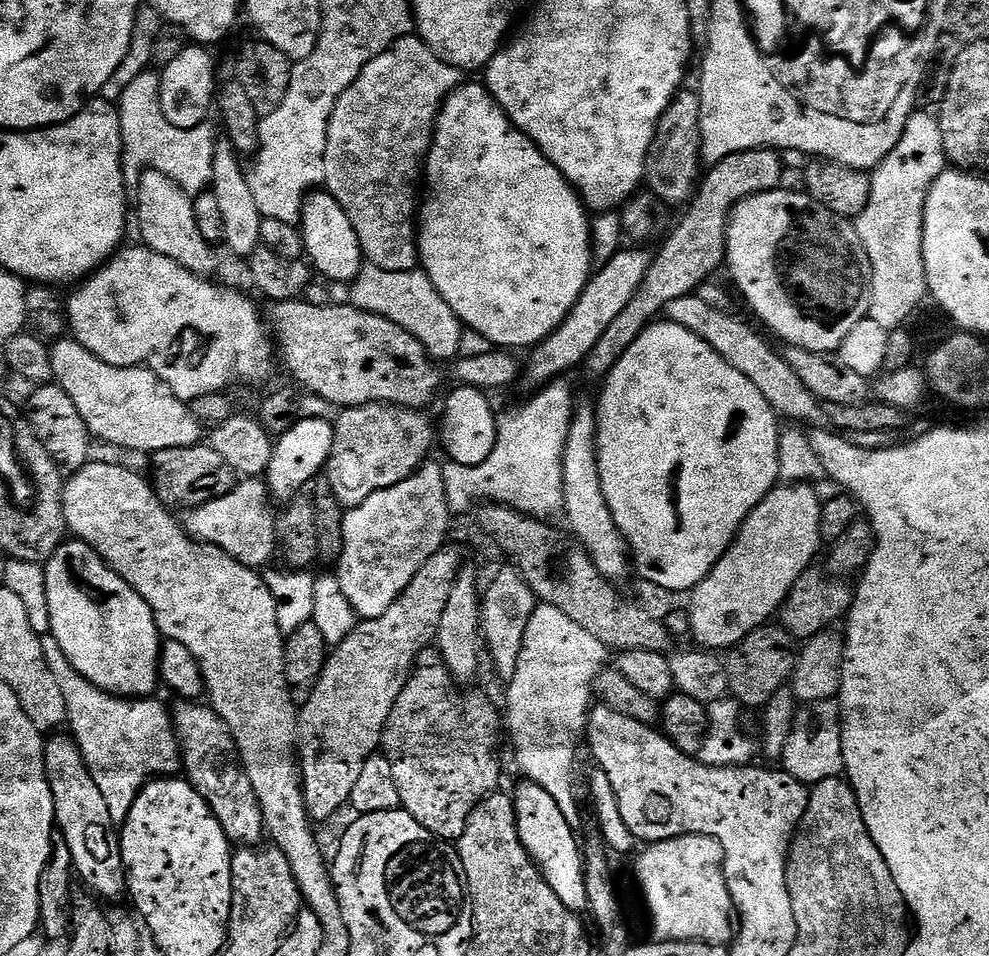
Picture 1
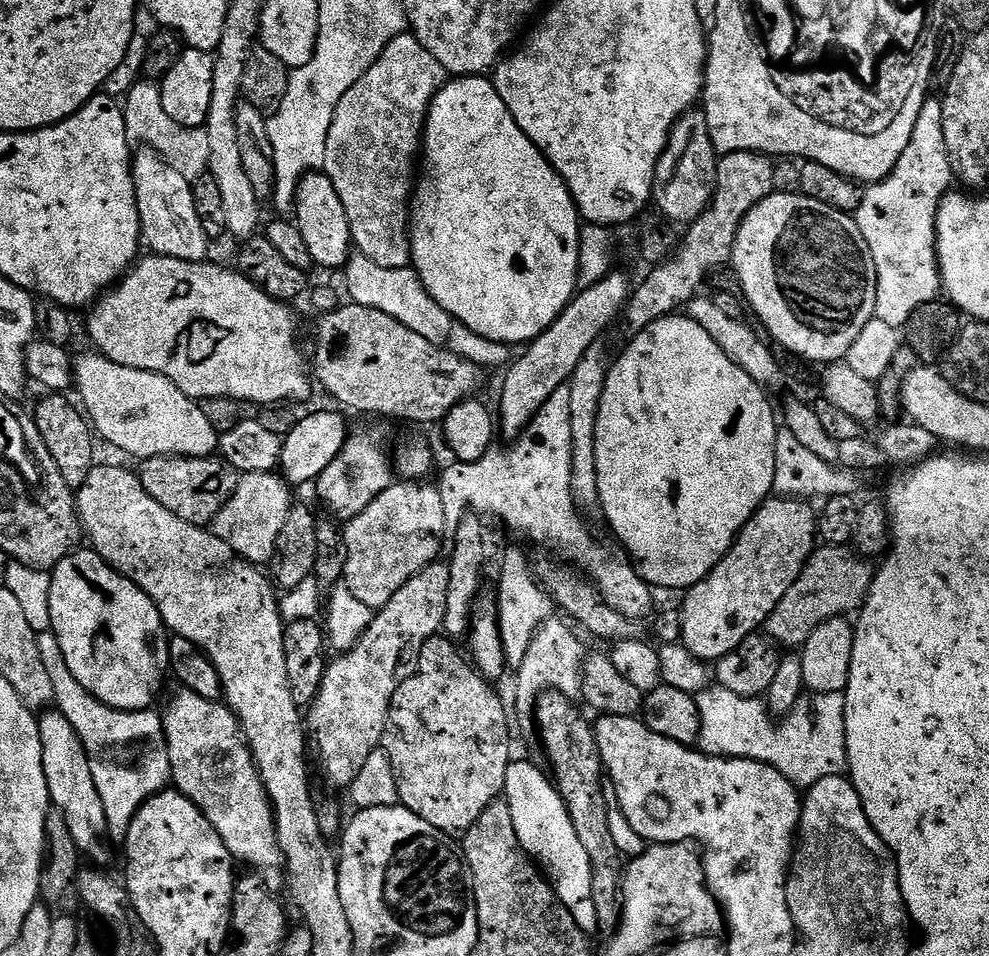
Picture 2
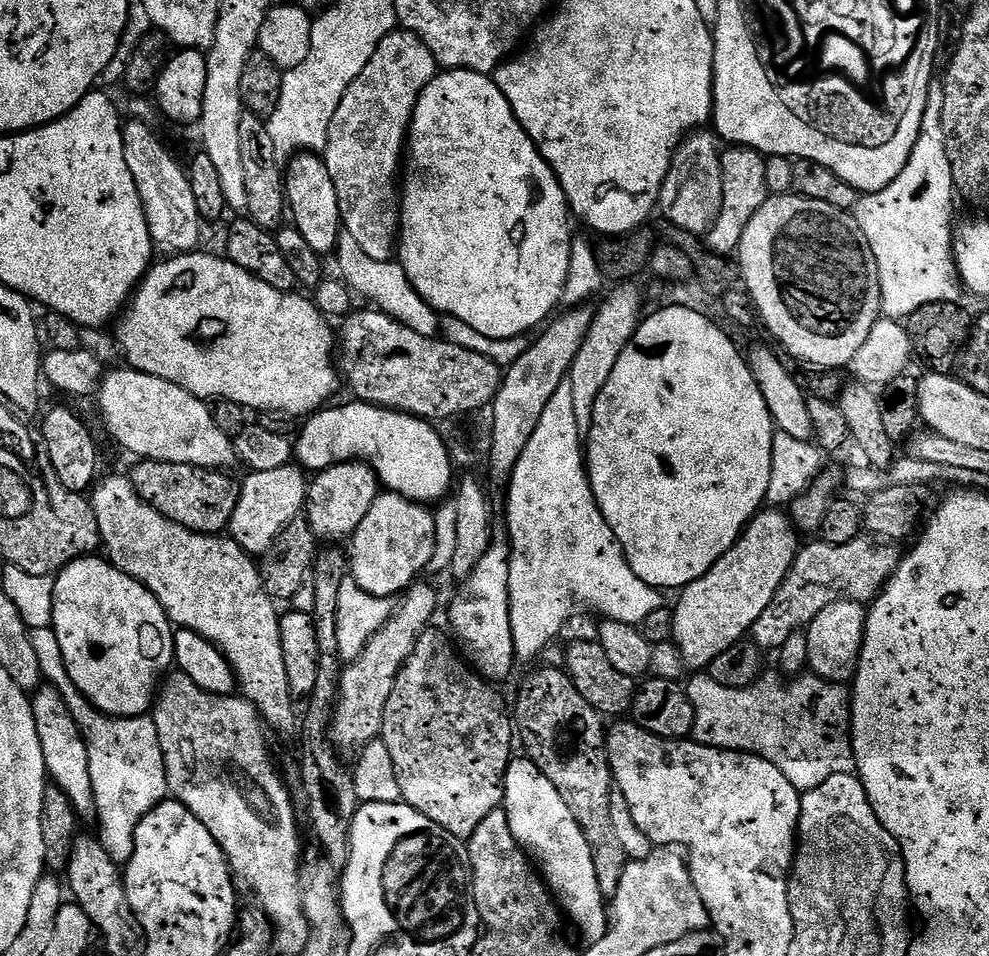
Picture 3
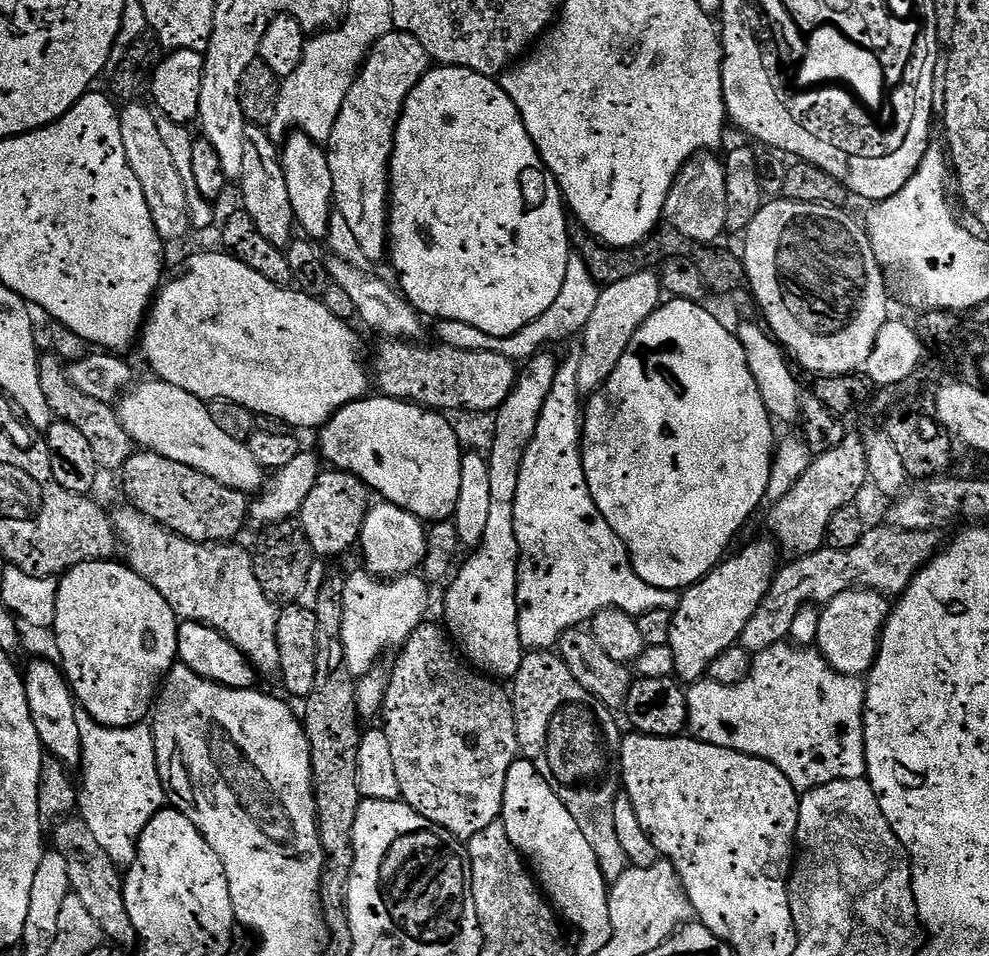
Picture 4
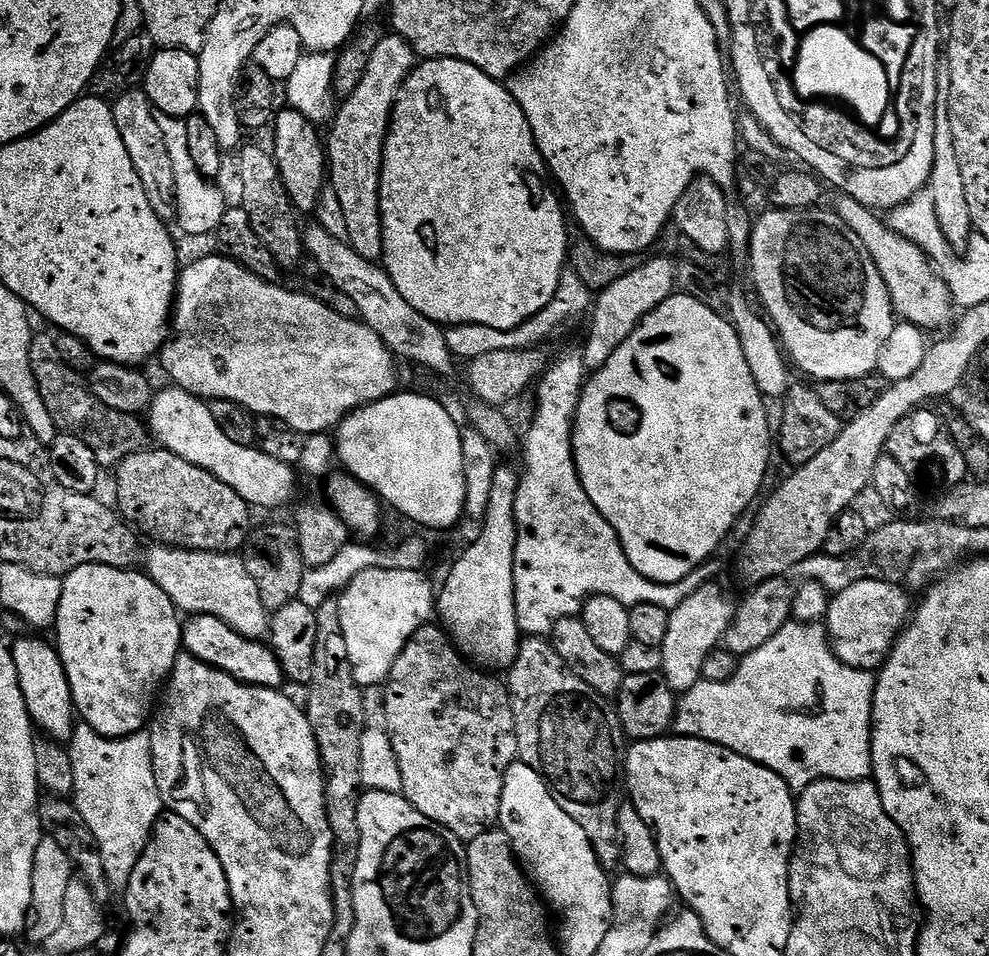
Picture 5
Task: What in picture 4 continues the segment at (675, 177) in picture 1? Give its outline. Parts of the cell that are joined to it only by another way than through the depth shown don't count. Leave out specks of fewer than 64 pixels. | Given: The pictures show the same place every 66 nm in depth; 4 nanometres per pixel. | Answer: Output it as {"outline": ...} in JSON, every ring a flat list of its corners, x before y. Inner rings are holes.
{"outline":[[700,152,684,164,666,198,663,219,674,230,694,238,699,244,715,245,728,226,728,199,726,198,726,174,723,159,712,152]]}

